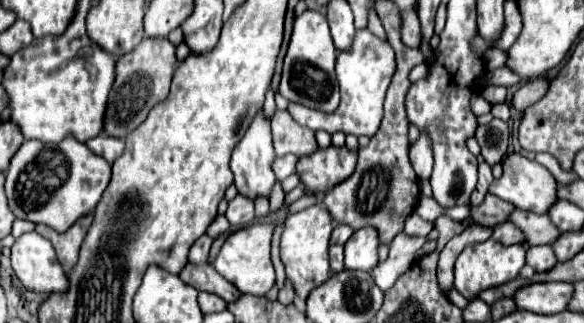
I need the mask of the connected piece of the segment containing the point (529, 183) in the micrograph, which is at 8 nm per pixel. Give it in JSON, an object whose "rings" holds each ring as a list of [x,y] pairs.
{"rings":[[[515,152],[507,156],[507,160],[503,162],[503,176],[491,182],[489,192],[499,196],[501,200],[513,202],[521,210],[527,210],[527,212],[531,210],[535,214],[547,214],[549,208],[557,202],[557,180],[547,168],[543,168],[535,160],[529,160],[527,156],[521,156]]]}

